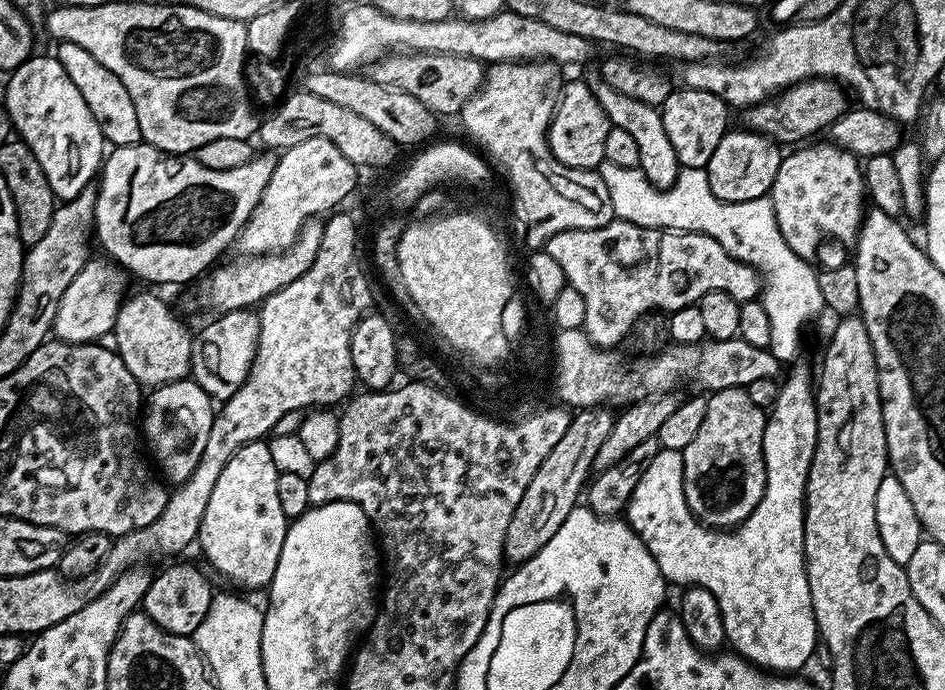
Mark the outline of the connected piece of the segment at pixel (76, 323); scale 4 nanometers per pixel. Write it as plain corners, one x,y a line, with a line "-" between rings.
90,258
78,272
78,277
70,282
59,303
55,315
53,335
68,343
95,343
115,329
115,322
124,301
124,293
116,286
116,267
113,263
104,264
96,258

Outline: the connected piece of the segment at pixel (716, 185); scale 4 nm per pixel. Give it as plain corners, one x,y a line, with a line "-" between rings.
725,131
714,154
708,160
706,171
710,190
725,204
741,204
767,197
772,191
772,183
780,169
781,145
775,139
767,140
756,132
732,131

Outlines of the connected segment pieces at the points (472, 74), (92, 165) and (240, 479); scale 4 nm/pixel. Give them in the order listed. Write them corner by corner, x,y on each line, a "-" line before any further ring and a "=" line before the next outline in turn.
414,52
394,54
385,57
382,61
377,61
371,65
370,79
382,86
390,86
394,90
402,90
406,94
418,98
418,102
422,102
422,106
426,106
430,111
436,113
437,117
444,118
444,116
455,117
461,112
466,102
481,88
481,84
485,81
485,73
485,65
472,56
447,56
441,52
=
55,55
29,56
22,66
7,77
8,89
4,92
3,107
8,109
8,117
12,120
12,127
38,158
42,170
46,174
46,182
50,186
52,195
60,202
77,200
89,187
88,184
97,179
102,165
106,159
106,141
100,124
90,114
90,106
86,106
86,98
78,94
78,86
70,82
70,74
60,65
=
264,440
243,444
218,474
202,518
198,548
218,571
248,588
263,589
271,584
282,542
286,542
290,518
278,502
279,477
271,447

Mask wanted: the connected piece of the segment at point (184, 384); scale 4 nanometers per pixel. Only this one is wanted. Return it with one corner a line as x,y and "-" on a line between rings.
192,378
173,380
171,384
162,384
151,389
152,397
147,397
146,411
142,416
142,436
152,447
160,468
179,486
194,474
202,450
206,450
206,438
210,434
214,401
203,383
195,384

